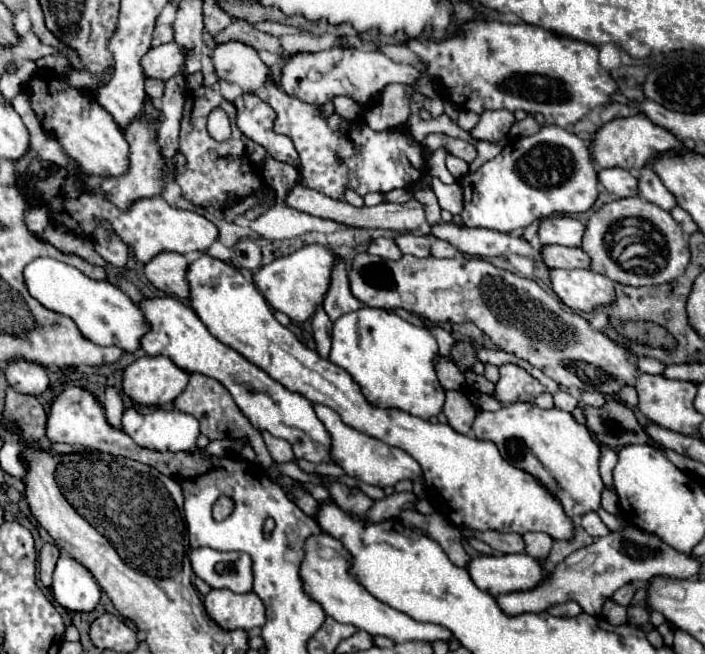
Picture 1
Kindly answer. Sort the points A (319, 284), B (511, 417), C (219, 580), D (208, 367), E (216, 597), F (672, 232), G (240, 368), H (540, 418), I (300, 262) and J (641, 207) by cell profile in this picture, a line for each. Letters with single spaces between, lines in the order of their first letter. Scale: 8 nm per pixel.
A I
B H
C
D G
E
F J

